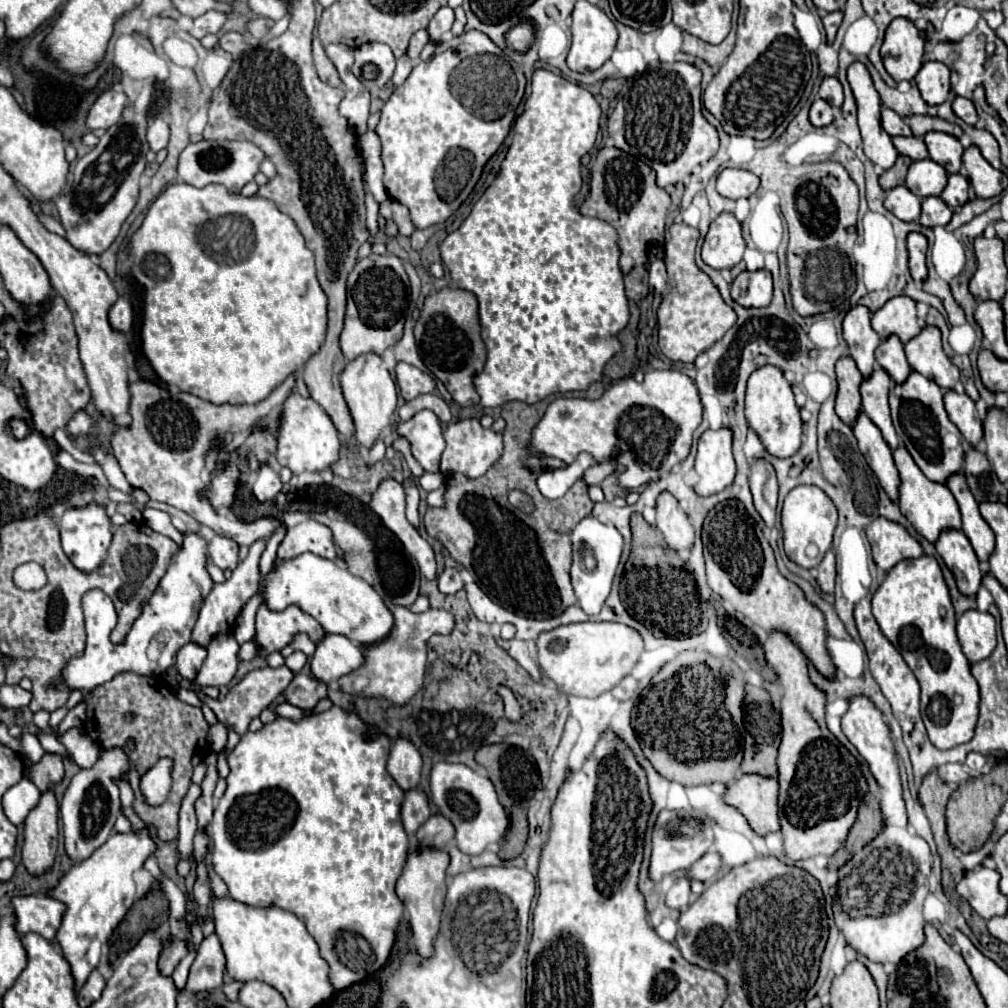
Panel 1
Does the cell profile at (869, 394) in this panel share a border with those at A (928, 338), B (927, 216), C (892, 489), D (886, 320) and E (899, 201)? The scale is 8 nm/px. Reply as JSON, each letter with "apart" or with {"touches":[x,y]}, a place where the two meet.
{"A":"apart","B":"apart","C":{"touches":[877,429]},"D":"apart","E":"apart"}

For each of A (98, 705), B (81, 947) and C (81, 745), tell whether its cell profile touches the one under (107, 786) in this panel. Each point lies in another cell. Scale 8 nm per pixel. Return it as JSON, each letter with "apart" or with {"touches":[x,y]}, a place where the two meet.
{"A":{"touches":[125,755]},"B":{"touches":[95,850]},"C":{"touches":[94,763]}}

